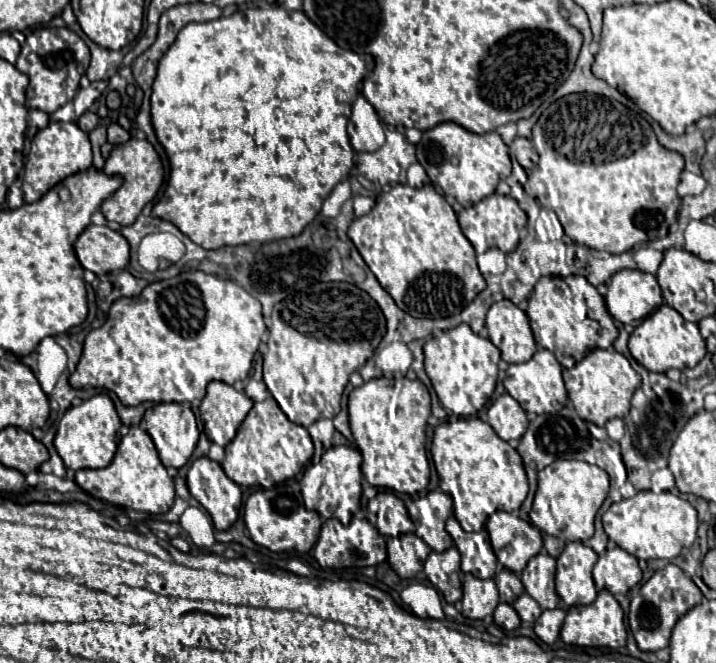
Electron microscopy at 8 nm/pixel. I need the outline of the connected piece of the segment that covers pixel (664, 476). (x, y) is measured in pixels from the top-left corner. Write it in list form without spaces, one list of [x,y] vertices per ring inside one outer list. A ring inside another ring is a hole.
[[[661,468],[661,470],[655,470],[651,482],[653,482],[653,488],[651,488],[651,490],[655,490],[655,492],[671,490],[671,488],[675,486],[675,478],[673,478],[673,474],[671,474],[669,468],[665,468],[665,470],[663,470],[663,468]]]

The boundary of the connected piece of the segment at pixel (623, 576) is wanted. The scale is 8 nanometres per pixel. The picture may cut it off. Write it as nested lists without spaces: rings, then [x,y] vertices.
[[[613,548],[599,556],[593,580],[597,590],[607,588],[611,594],[627,594],[641,580],[641,568],[635,556],[623,548]]]

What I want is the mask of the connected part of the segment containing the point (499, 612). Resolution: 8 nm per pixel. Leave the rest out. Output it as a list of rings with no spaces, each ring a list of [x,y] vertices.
[[[501,602],[501,604],[495,608],[495,614],[493,614],[493,616],[495,616],[495,624],[501,626],[503,630],[507,630],[507,632],[515,630],[515,628],[521,624],[519,614],[513,610],[511,604],[505,604],[505,602]]]

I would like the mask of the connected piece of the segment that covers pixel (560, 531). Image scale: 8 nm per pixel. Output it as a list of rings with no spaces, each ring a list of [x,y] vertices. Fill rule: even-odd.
[[[555,460],[539,472],[539,488],[535,492],[529,518],[541,532],[563,538],[567,542],[585,542],[593,536],[593,520],[609,494],[609,476],[599,466],[579,460]]]

